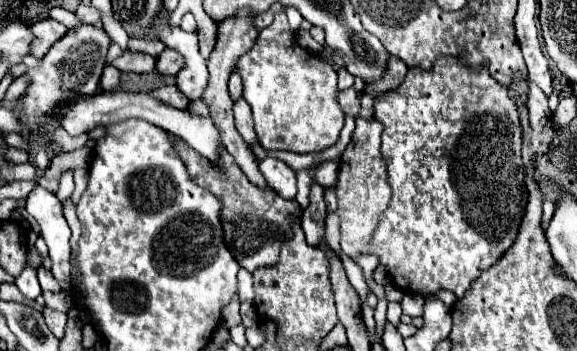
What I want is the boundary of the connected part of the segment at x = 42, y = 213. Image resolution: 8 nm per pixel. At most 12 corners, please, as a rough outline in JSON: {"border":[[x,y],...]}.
{"border":[[36,186],[24,210],[48,244],[52,274],[70,290],[71,230],[56,194]]}

